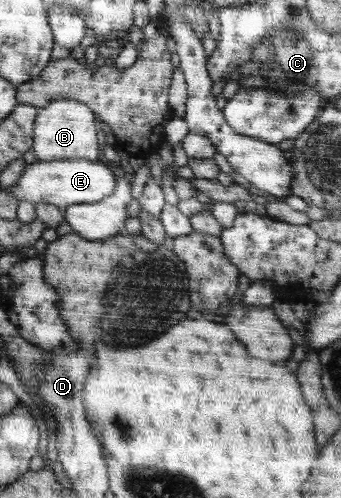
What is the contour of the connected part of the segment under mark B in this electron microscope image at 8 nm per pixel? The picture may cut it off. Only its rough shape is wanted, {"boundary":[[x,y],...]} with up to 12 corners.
{"boundary":[[59,99],[36,116],[32,150],[45,162],[97,161],[93,111]]}

